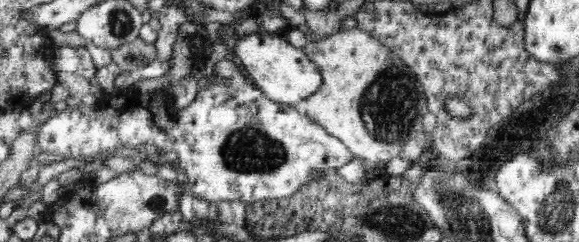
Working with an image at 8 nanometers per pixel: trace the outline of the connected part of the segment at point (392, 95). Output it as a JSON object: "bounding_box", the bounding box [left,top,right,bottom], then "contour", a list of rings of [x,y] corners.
{"bounding_box":[300,27,428,170],"contour":[[[358,27],[341,28],[328,36],[319,36],[309,41],[303,49],[306,57],[320,69],[322,84],[314,94],[304,98],[300,109],[310,121],[320,125],[324,133],[346,145],[352,158],[364,160],[366,170],[377,164],[386,164],[399,156],[402,147],[422,131],[422,117],[428,112],[427,96],[422,83],[400,58],[395,57],[390,48],[374,39]]]}

